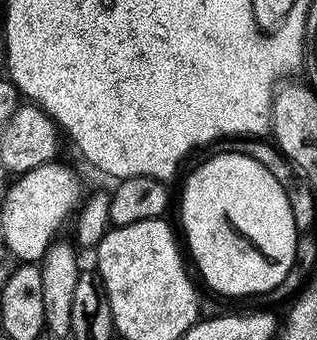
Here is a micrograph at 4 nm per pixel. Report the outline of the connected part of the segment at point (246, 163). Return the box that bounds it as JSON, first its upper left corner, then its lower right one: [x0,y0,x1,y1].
[183,150,301,296]

